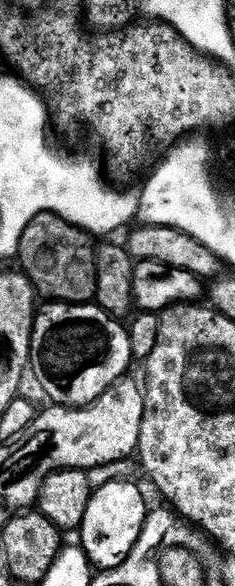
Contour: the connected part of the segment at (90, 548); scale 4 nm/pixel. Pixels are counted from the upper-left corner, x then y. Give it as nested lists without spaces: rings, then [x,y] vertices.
[[[111,480],[95,493],[90,493],[87,507],[78,525],[78,543],[84,556],[96,569],[106,570],[121,566],[128,554],[137,548],[139,535],[147,524],[147,500],[135,484],[127,480]]]

